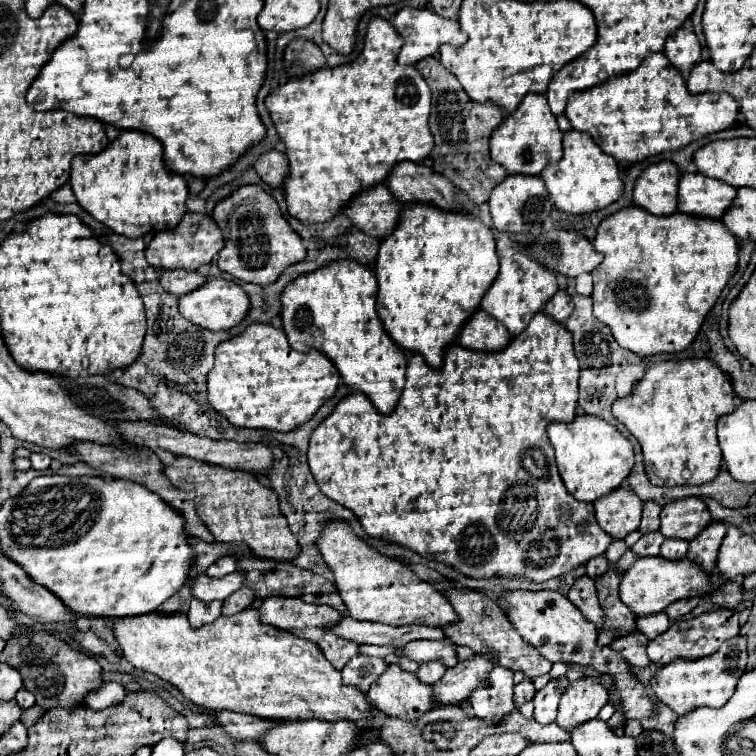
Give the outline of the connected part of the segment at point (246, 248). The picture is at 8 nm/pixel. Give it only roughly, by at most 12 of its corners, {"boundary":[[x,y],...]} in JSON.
{"boundary":[[240,185],[212,217],[216,265],[268,285],[306,257],[260,185]]}

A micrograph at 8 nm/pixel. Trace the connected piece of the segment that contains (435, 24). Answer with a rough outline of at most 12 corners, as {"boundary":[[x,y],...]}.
{"boundary":[[400,9],[392,25],[402,37],[400,65],[462,45],[456,19],[432,9]]}

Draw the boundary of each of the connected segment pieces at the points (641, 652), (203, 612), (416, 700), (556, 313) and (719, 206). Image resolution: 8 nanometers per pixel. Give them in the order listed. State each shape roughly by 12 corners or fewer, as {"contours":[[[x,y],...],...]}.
{"contours":[[[640,631],[618,637],[610,647],[630,665],[648,667],[648,639]],[[192,599],[188,619],[194,627],[212,623],[222,601]],[[398,665],[366,697],[388,717],[416,721],[440,707],[432,685]],[[558,291],[546,305],[544,313],[564,323],[572,313],[572,297]],[[682,173],[678,211],[720,219],[732,185]]]}

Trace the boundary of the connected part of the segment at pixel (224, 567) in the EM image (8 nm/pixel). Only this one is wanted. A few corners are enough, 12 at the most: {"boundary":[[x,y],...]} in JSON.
{"boundary":[[220,557],[208,567],[206,575],[224,577],[238,569],[238,559]]}

